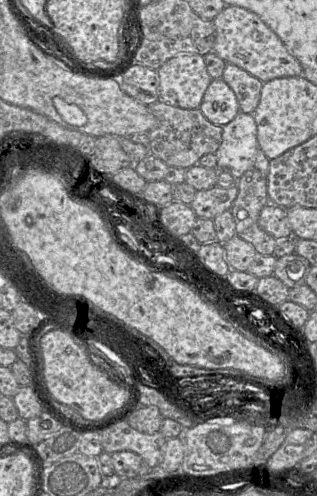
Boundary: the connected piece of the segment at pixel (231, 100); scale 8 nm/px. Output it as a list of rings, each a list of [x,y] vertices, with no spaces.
[[[222,78],[211,80],[199,109],[211,123],[219,126],[225,126],[240,112],[234,91]]]

